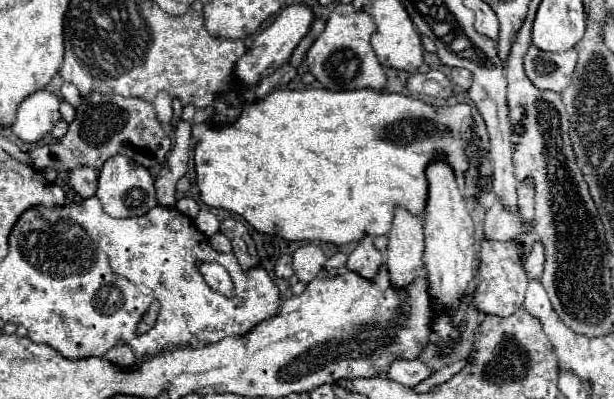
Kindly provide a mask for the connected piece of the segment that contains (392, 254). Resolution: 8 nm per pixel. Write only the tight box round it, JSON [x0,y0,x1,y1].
[387,208,423,288]

